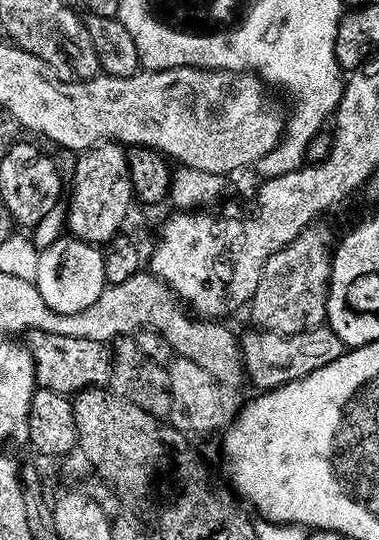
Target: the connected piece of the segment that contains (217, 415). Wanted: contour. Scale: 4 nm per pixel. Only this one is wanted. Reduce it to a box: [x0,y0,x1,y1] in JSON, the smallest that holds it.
[167,358,245,436]

